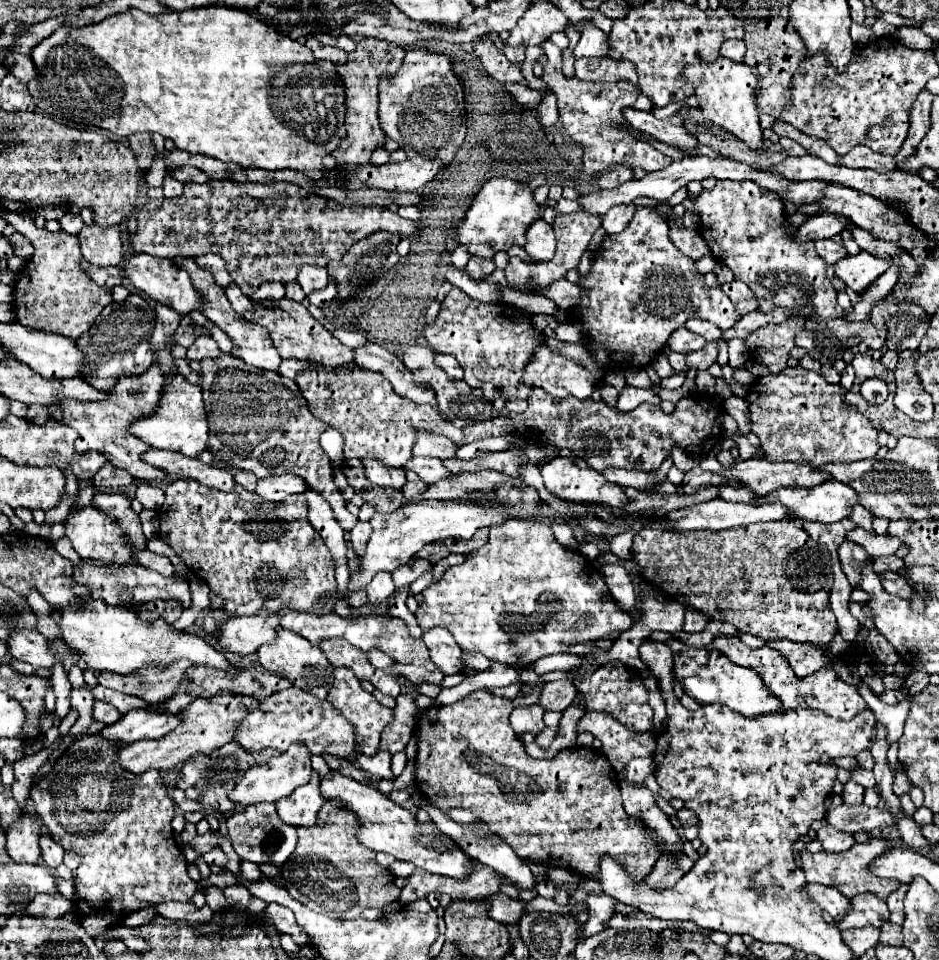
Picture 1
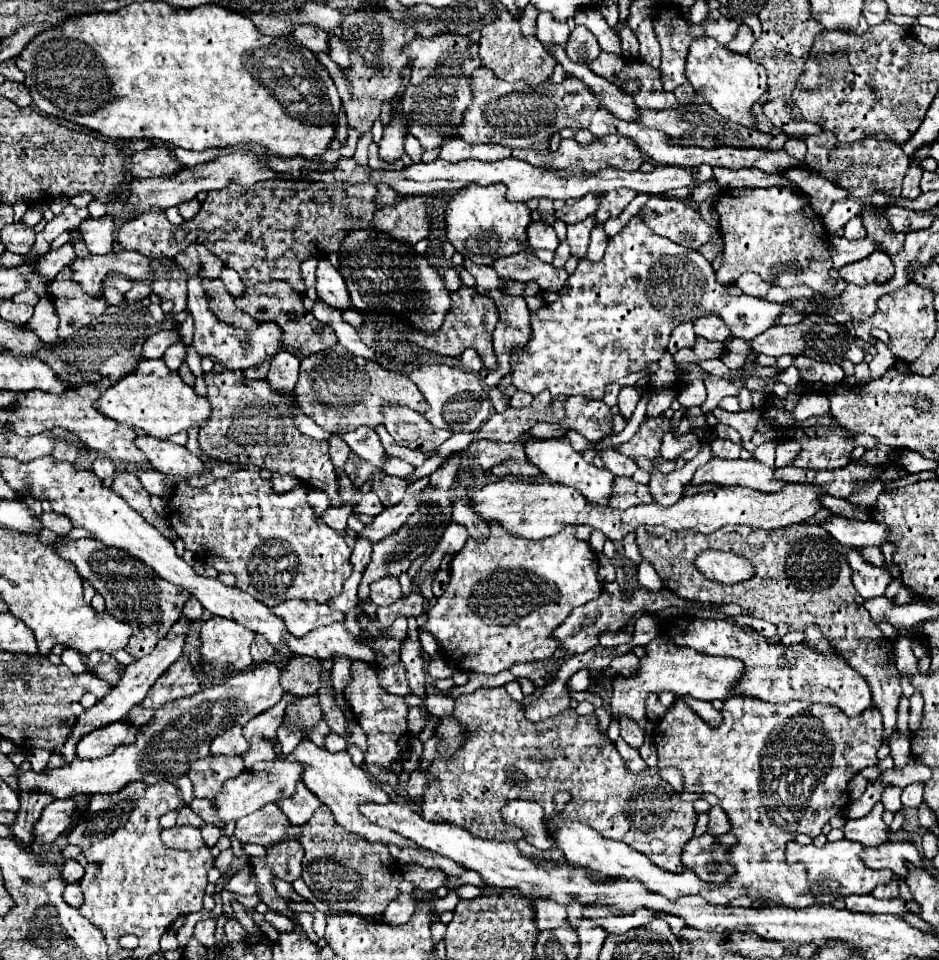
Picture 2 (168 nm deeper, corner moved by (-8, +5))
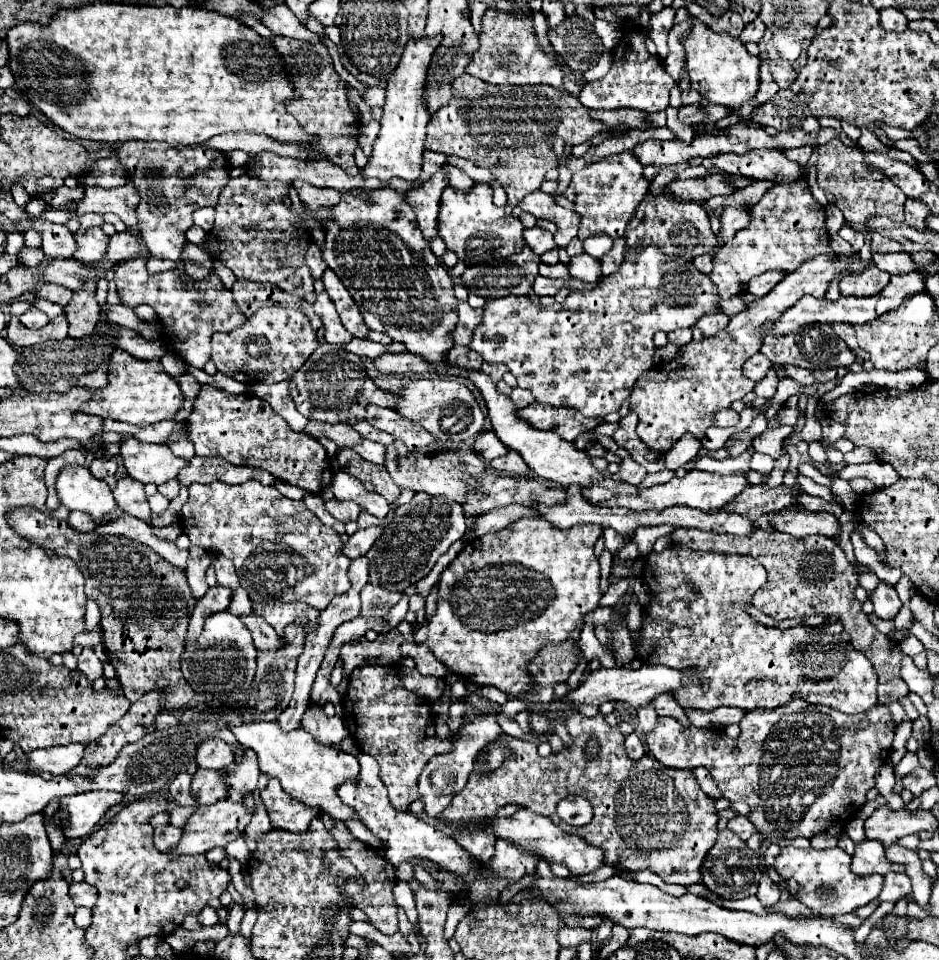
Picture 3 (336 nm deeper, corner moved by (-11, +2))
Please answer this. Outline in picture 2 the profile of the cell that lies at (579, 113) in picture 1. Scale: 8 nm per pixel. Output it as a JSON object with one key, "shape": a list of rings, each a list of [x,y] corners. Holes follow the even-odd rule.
{"shape":[[[548,12],[538,14],[538,30],[536,36],[540,42],[544,42],[546,48],[550,46],[562,46],[566,48],[568,36],[570,36],[570,28],[566,24],[556,22]]]}

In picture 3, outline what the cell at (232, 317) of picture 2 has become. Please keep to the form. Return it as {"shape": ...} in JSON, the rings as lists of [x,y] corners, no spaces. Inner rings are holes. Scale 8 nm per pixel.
{"shape":[[[139,255],[115,267],[117,295],[121,303],[127,307],[151,305],[165,329],[167,341],[171,343],[173,351],[179,353],[179,357],[187,365],[203,369],[203,365],[211,359],[211,335],[215,331],[233,331],[237,325],[243,325],[247,317],[239,311],[239,307],[233,301],[233,293],[221,285],[221,279],[217,275],[211,273],[203,281],[193,283],[191,301],[187,303],[187,301],[181,301],[181,279],[175,277],[173,271],[149,275],[145,269],[145,263],[147,263],[147,255]]]}

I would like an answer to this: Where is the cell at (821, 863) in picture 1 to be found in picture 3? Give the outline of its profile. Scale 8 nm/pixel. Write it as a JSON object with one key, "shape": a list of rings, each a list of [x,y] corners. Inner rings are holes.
{"shape":[[[783,847],[781,853],[775,857],[773,869],[781,875],[783,881],[797,881],[797,899],[807,905],[811,911],[821,913],[825,917],[839,915],[839,913],[851,913],[863,905],[867,905],[871,899],[879,897],[883,889],[883,877],[869,875],[869,877],[857,877],[849,869],[851,857],[835,847],[825,851],[815,849],[795,849],[795,847]]]}

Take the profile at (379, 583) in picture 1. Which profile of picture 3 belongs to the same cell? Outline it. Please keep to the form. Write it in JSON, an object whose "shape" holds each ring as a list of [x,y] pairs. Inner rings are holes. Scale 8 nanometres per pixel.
{"shape":[[[365,585],[361,591],[361,615],[363,617],[383,617],[389,613],[389,609],[401,599],[401,593],[387,591],[379,585]]]}

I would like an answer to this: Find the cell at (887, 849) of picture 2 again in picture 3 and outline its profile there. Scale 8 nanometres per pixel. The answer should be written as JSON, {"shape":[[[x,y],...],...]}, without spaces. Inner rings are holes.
{"shape":[[[863,841],[855,847],[853,853],[853,861],[851,861],[851,871],[859,877],[865,875],[887,875],[889,871],[903,871],[903,865],[895,865],[889,863],[885,853],[883,853],[883,845],[879,841]]]}

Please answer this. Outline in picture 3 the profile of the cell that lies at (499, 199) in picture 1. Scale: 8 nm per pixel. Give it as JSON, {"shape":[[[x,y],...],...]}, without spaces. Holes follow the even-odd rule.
{"shape":[[[487,183],[473,185],[469,191],[457,191],[447,185],[441,195],[437,231],[447,249],[453,251],[465,265],[495,257],[509,257],[525,247],[521,221],[493,203],[493,189]]]}

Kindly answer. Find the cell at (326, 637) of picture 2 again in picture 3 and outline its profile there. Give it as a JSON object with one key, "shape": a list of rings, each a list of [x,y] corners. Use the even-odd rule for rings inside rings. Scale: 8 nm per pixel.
{"shape":[[[243,615],[241,621],[245,623],[245,627],[251,631],[253,635],[253,643],[259,651],[271,651],[271,649],[279,649],[281,645],[281,637],[273,631],[273,627],[269,623],[265,623],[261,617],[257,615]]]}

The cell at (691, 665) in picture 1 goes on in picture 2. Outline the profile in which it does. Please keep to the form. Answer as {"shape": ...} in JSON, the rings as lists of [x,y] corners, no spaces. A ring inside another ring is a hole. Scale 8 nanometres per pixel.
{"shape":[[[656,636],[646,646],[646,656],[640,660],[638,674],[632,678],[614,676],[614,690],[612,690],[612,720],[620,720],[620,716],[632,718],[645,738],[651,734],[646,730],[646,696],[650,692],[674,692],[676,696],[690,694],[698,700],[726,700],[734,696],[734,686],[742,680],[746,666],[732,656],[708,656],[698,654],[696,650],[690,650],[686,646],[674,646],[666,636]]]}

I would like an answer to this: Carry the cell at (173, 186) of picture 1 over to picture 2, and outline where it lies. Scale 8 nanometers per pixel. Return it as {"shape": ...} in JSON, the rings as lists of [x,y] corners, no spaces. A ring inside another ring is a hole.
{"shape":[[[192,198],[192,200],[188,200],[188,202],[182,202],[182,204],[178,204],[178,210],[180,210],[180,216],[184,218],[184,220],[190,220],[192,216],[194,216],[194,212],[198,212],[198,200],[196,198]]]}

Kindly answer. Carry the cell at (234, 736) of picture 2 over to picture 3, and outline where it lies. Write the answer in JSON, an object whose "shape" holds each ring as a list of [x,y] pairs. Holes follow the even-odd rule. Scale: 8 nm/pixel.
{"shape":[[[205,739],[195,751],[195,763],[203,769],[223,769],[235,761],[235,751],[221,739]]]}

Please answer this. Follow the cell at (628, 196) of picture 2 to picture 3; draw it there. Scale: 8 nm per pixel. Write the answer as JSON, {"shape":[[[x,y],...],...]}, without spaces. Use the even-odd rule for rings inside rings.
{"shape":[[[631,151],[603,157],[573,175],[571,185],[563,195],[575,203],[575,213],[581,217],[577,237],[585,241],[591,235],[605,233],[611,239],[623,237],[627,223],[633,219],[637,205],[645,199],[649,191],[649,181],[643,175],[643,167]]]}

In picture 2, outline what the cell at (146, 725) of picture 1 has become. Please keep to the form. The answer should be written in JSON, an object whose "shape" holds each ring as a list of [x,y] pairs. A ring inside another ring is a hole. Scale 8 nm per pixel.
{"shape":[[[110,722],[86,736],[82,736],[82,740],[76,746],[76,754],[78,758],[100,758],[106,754],[112,754],[118,746],[122,744],[130,744],[138,738],[140,734],[140,726],[132,726],[128,722]]]}

